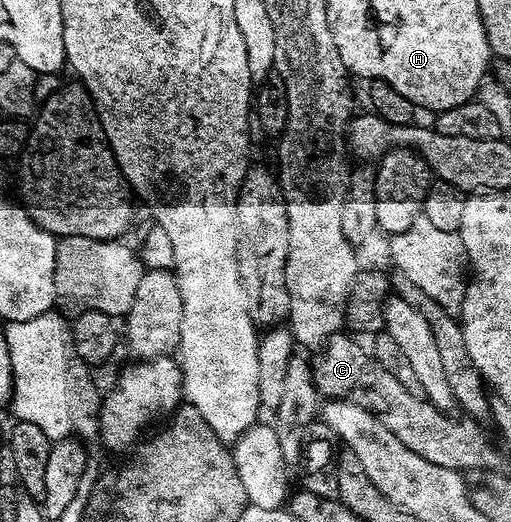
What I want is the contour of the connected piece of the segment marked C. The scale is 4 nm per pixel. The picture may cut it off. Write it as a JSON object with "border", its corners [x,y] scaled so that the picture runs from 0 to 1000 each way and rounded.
{"border":[[[673,638],[646,646],[632,663],[626,680],[609,693],[614,738],[624,755],[644,766],[687,766],[736,793],[738,801],[767,831],[777,830],[857,830],[857,795],[853,780],[834,762],[810,761],[763,713],[746,703],[730,678],[701,657],[695,648]]]}

